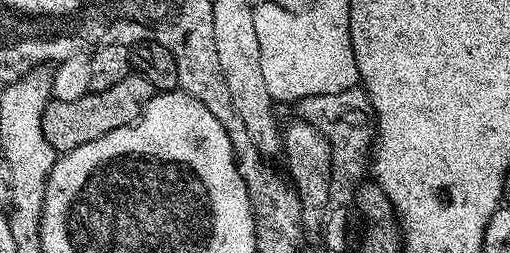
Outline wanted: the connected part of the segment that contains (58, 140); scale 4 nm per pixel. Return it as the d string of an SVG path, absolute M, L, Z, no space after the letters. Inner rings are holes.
M131 73L124 77L124 81L112 85L112 89L91 91L89 95L80 97L80 101L54 99L46 106L42 128L55 152L65 153L112 133L112 129L120 129L124 125L136 122L155 94L154 87L148 85L144 77Z

